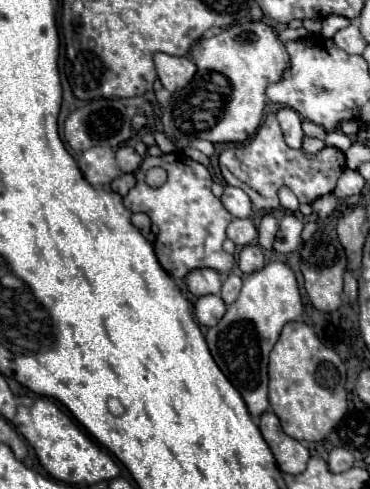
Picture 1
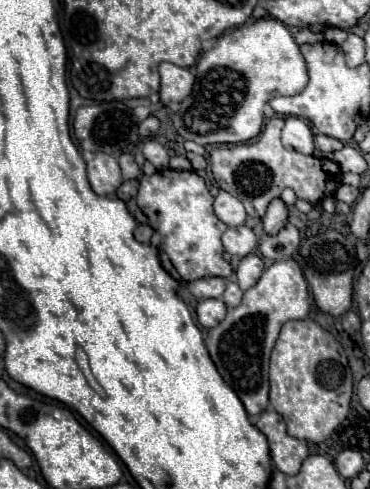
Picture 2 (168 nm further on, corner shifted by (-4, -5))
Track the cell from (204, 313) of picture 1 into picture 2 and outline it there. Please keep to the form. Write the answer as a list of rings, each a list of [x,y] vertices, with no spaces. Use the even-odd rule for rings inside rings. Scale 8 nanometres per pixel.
[[[221,298],[217,300],[199,300],[197,304],[197,320],[201,326],[205,328],[213,328],[217,326],[217,322],[221,322],[221,318],[225,318],[225,304]]]

